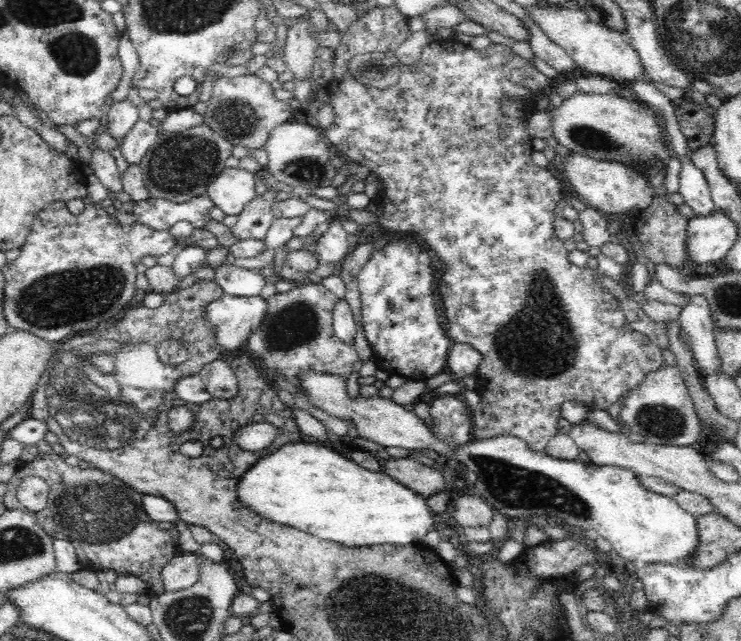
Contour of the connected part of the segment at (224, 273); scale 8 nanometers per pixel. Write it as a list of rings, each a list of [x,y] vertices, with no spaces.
[[[222,263],[214,269],[214,282],[230,296],[258,296],[266,286],[266,277],[244,267]]]

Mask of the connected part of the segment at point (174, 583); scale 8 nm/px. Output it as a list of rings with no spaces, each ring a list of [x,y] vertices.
[[[178,550],[162,568],[161,579],[166,593],[179,593],[180,590],[198,583],[200,565],[194,551]]]

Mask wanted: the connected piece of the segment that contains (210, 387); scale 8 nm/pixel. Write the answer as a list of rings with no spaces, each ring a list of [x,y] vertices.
[[[224,360],[209,362],[202,368],[199,376],[211,398],[230,400],[238,395],[238,378],[234,370],[228,366],[228,362]]]

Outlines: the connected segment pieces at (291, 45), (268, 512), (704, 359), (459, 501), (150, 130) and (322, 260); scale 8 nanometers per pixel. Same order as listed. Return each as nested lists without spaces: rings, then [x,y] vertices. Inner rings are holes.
[[[306,16],[298,17],[287,30],[282,59],[294,73],[294,80],[308,79],[313,71],[317,41],[312,37],[313,26]]]
[[[284,444],[273,454],[263,456],[244,474],[238,493],[240,501],[262,518],[349,547],[419,545],[424,536],[433,530],[435,512],[428,508],[423,495],[383,471],[366,470],[352,460],[343,458],[327,444]]]
[[[702,294],[690,295],[688,303],[682,307],[679,322],[690,338],[693,358],[701,373],[708,370],[712,371],[712,375],[721,374],[721,370],[718,370],[716,332],[706,297]]]
[[[470,491],[464,493],[462,497],[451,499],[450,504],[455,509],[453,517],[464,528],[468,528],[468,526],[488,527],[492,522],[492,516],[496,513],[495,508],[490,503],[483,498],[472,495]]]
[[[142,119],[135,122],[135,125],[128,131],[128,134],[121,140],[121,153],[128,164],[138,164],[146,151],[154,145],[161,131],[154,122],[147,122]]]
[[[330,220],[328,230],[317,240],[316,252],[319,264],[332,264],[337,270],[352,251],[346,240],[348,234],[338,220]]]

